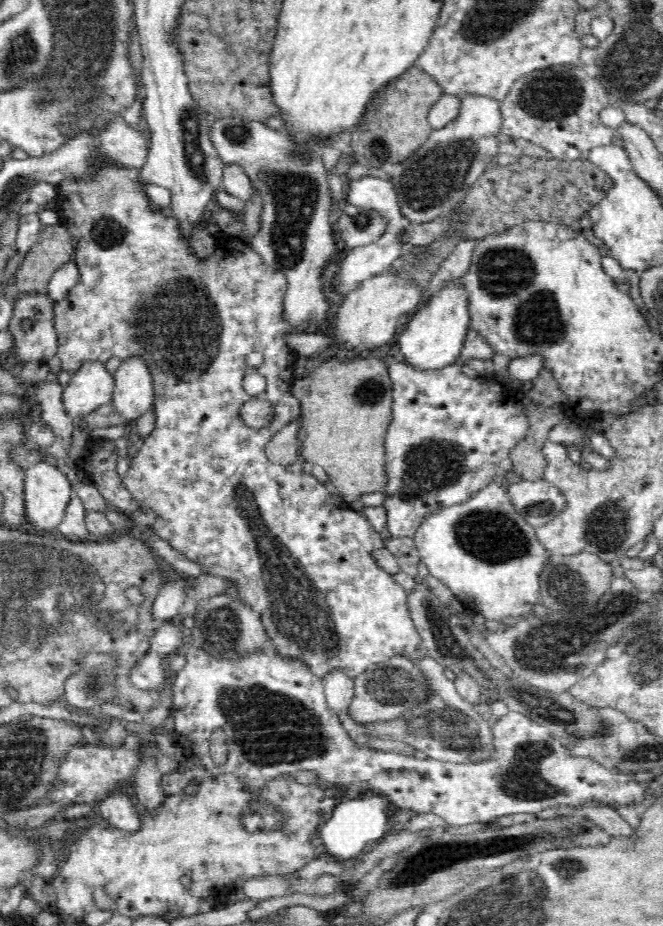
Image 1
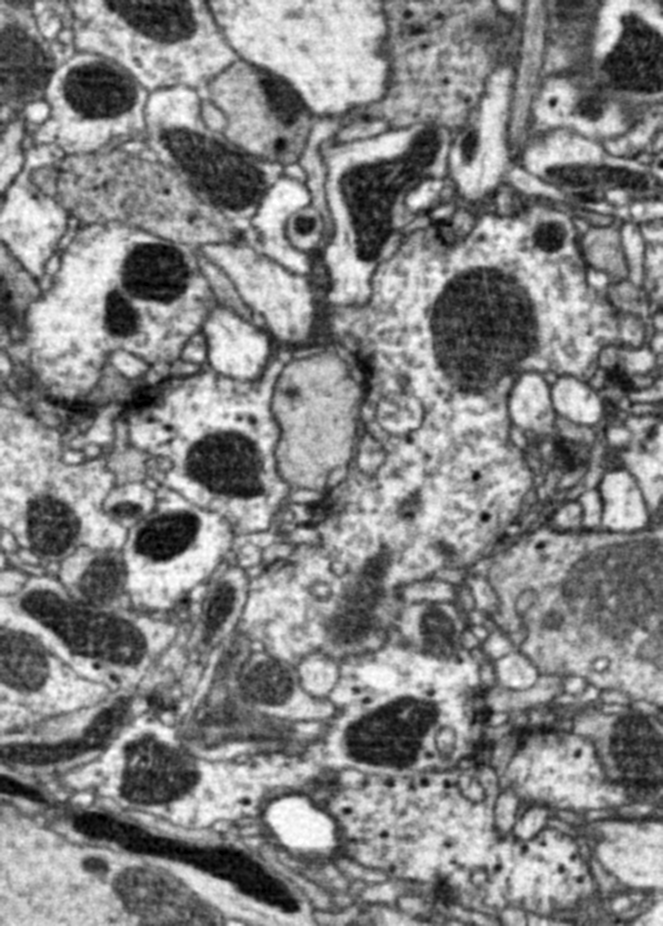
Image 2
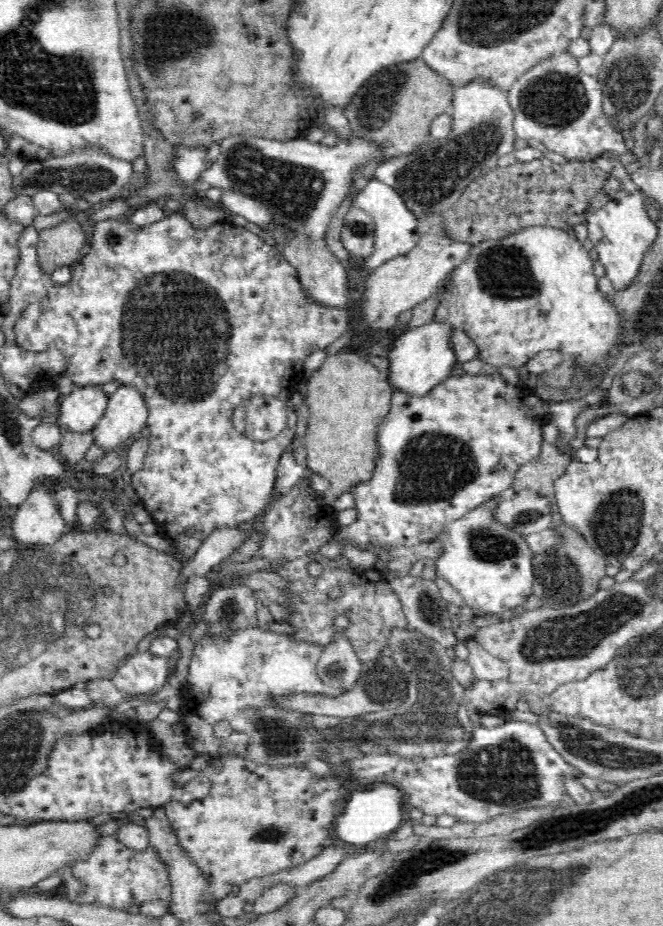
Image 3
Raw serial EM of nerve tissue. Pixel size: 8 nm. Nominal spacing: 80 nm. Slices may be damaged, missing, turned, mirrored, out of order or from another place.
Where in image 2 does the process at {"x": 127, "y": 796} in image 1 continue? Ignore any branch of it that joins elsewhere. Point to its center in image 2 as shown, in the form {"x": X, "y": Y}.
{"x": 535, "y": 818}

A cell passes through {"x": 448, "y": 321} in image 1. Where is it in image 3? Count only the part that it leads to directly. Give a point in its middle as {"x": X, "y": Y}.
{"x": 423, "y": 357}

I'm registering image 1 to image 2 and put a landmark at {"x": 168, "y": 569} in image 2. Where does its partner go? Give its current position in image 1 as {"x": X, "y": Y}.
{"x": 488, "y": 575}

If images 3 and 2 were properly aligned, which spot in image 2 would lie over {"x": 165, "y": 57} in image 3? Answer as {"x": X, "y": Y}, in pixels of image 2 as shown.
{"x": 500, "y": 55}

